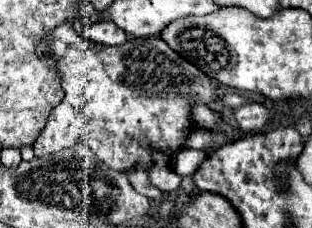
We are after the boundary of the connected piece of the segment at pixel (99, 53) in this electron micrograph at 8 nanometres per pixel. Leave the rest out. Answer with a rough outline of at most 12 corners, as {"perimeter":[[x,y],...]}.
{"perimeter":[[52,31],[66,95],[34,143],[84,141],[180,187],[172,155],[212,79],[160,37]]}

